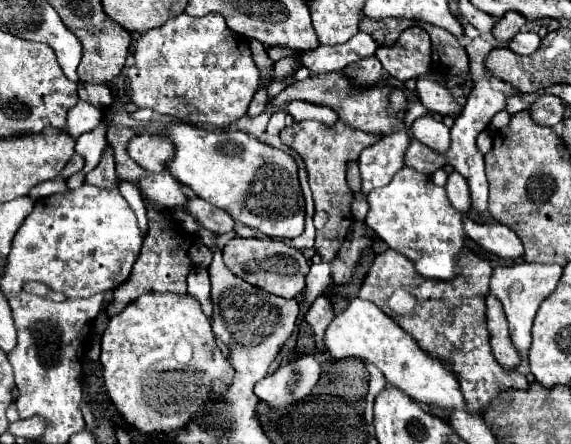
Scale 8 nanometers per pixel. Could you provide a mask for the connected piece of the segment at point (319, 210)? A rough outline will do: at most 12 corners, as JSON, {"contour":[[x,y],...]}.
{"contour":[[316,120],[280,140],[306,164],[314,250],[332,262],[350,232],[346,164],[378,138]]}

